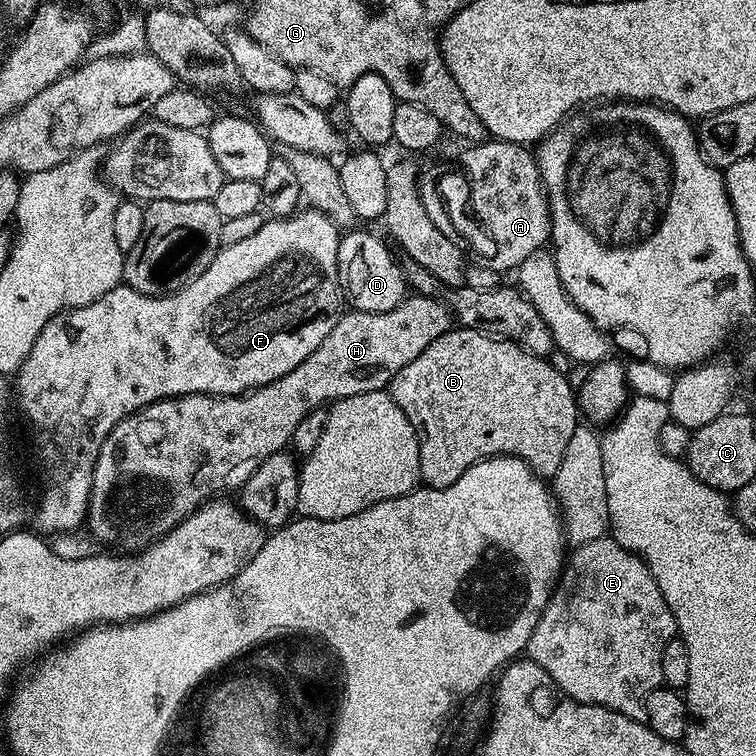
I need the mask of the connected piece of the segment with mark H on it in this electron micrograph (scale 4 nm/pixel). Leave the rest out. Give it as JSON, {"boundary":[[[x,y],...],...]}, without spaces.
{"boundary":[[[408,294],[405,295],[404,301],[394,310],[386,310],[385,312],[345,311],[340,319],[336,321],[334,330],[330,330],[330,334],[326,334],[326,339],[323,340],[322,346],[318,346],[318,350],[314,350],[314,354],[310,354],[310,358],[306,358],[306,362],[294,366],[294,370],[290,370],[290,374],[282,374],[282,378],[278,378],[269,384],[264,384],[261,388],[254,388],[250,392],[242,392],[239,396],[203,396],[202,394],[171,396],[168,400],[159,400],[153,404],[147,404],[145,408],[139,408],[134,414],[122,418],[122,422],[118,422],[118,426],[114,426],[114,430],[110,430],[106,442],[102,442],[102,450],[98,454],[96,465],[94,466],[94,474],[92,475],[92,489],[88,499],[86,528],[92,531],[92,536],[98,543],[109,544],[112,547],[109,549],[119,550],[124,554],[139,552],[141,548],[148,547],[153,540],[158,540],[170,530],[174,530],[174,526],[178,526],[178,522],[185,520],[200,505],[208,503],[213,494],[228,494],[231,488],[233,490],[243,488],[244,483],[250,478],[250,474],[254,474],[254,470],[258,470],[258,466],[262,466],[262,462],[266,462],[266,458],[270,458],[270,454],[283,452],[289,447],[294,434],[294,426],[298,426],[298,422],[302,422],[302,418],[306,418],[306,414],[315,412],[323,406],[331,405],[335,401],[344,400],[354,394],[366,394],[367,392],[378,392],[387,389],[391,385],[392,379],[398,374],[398,370],[402,370],[402,366],[410,366],[410,362],[414,362],[414,358],[418,358],[418,354],[422,354],[422,350],[426,350],[426,346],[430,346],[430,342],[434,342],[442,334],[452,331],[453,327],[454,317],[452,310],[443,299],[436,296]]]}

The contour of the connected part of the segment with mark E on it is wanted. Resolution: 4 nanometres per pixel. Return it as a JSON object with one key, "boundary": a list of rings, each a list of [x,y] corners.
{"boundary":[[[611,538],[586,542],[571,549],[567,557],[564,570],[556,582],[556,589],[552,591],[552,597],[548,600],[546,610],[542,610],[542,618],[538,618],[538,626],[534,626],[534,634],[530,634],[530,642],[526,649],[527,659],[533,660],[570,698],[574,698],[580,704],[597,704],[603,708],[614,710],[618,714],[626,714],[631,720],[646,721],[646,698],[655,688],[664,684],[662,678],[662,650],[666,650],[668,643],[677,635],[676,619],[666,606],[666,598],[662,598],[662,590],[658,590],[658,582],[654,582],[654,574],[650,574],[648,564],[636,555],[635,552],[618,546],[618,542]]]}

